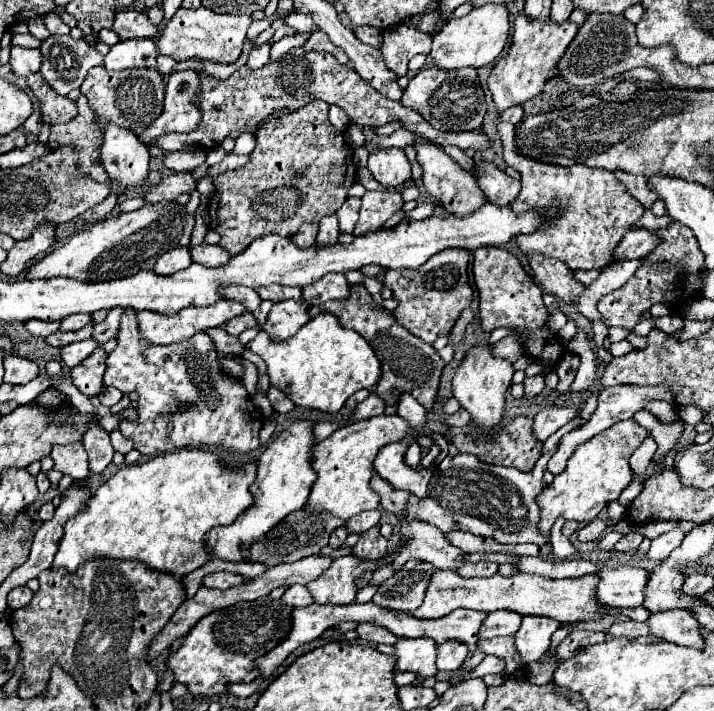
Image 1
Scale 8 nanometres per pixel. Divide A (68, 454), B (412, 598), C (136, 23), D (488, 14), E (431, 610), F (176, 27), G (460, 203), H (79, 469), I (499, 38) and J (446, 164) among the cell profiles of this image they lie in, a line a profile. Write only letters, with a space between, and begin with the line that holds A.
A H
B
C
D I
E
F
G J

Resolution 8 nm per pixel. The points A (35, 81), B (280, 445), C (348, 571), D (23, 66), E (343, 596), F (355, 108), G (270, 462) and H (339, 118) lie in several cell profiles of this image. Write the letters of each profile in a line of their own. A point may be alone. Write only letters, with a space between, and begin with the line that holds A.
A
B G
C E
D
F
H

